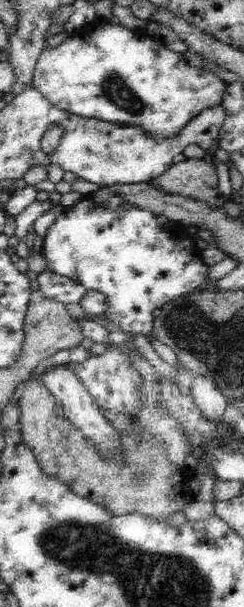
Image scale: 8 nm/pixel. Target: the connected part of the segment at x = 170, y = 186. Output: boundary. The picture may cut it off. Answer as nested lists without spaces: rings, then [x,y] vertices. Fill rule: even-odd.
[[[188,158],[183,162],[172,163],[150,184],[173,195],[214,204],[213,199],[219,195],[217,180],[217,170],[213,163],[203,158]]]

